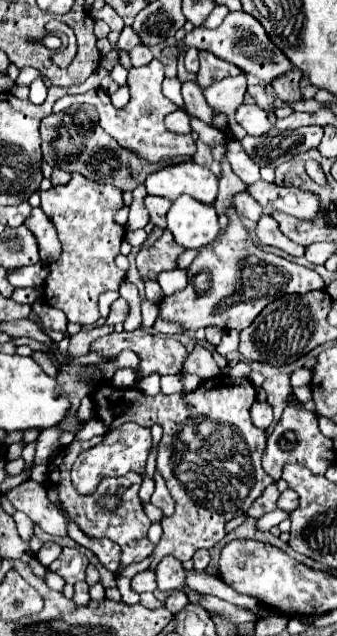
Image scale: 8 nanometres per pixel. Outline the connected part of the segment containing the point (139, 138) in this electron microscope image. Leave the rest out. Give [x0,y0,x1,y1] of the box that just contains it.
[74,59,196,163]

